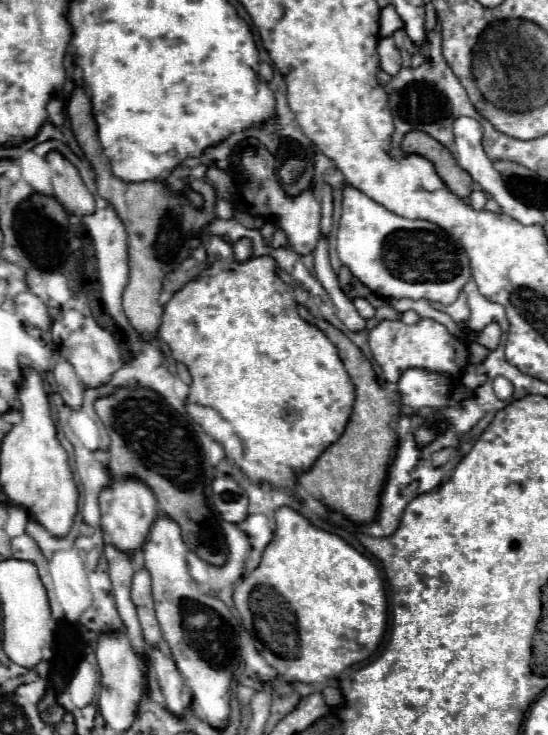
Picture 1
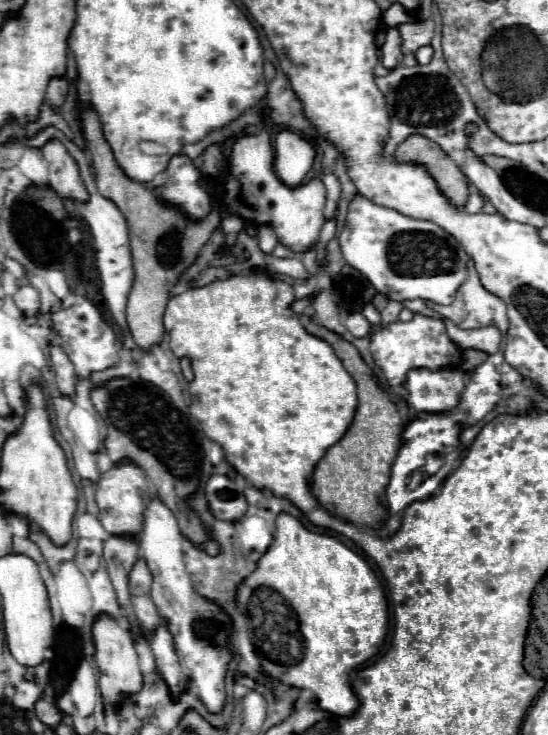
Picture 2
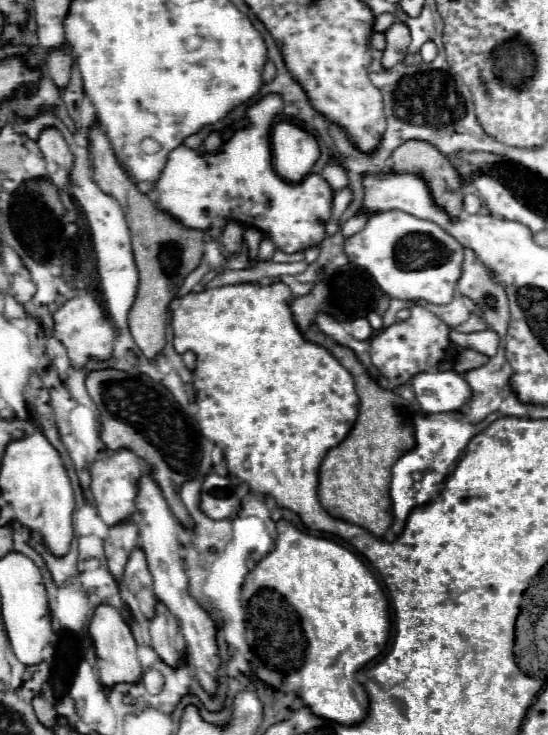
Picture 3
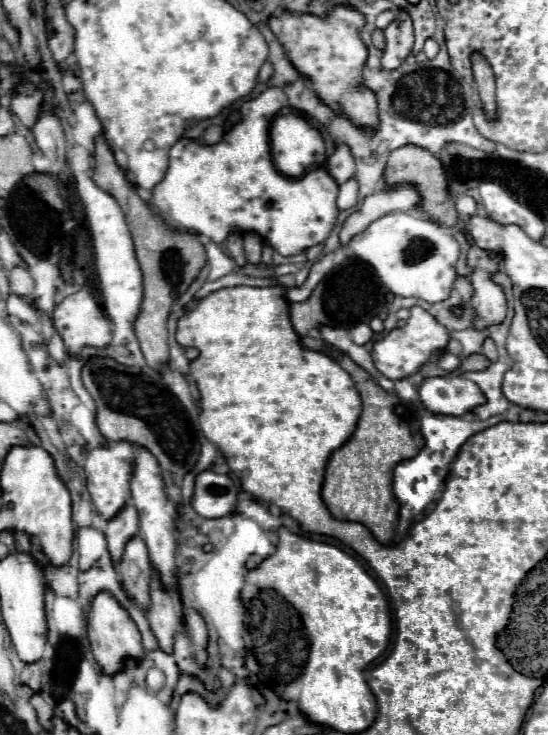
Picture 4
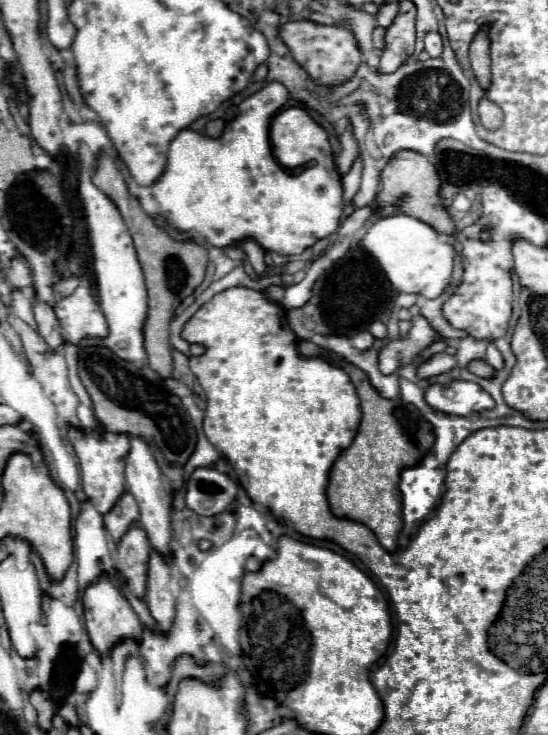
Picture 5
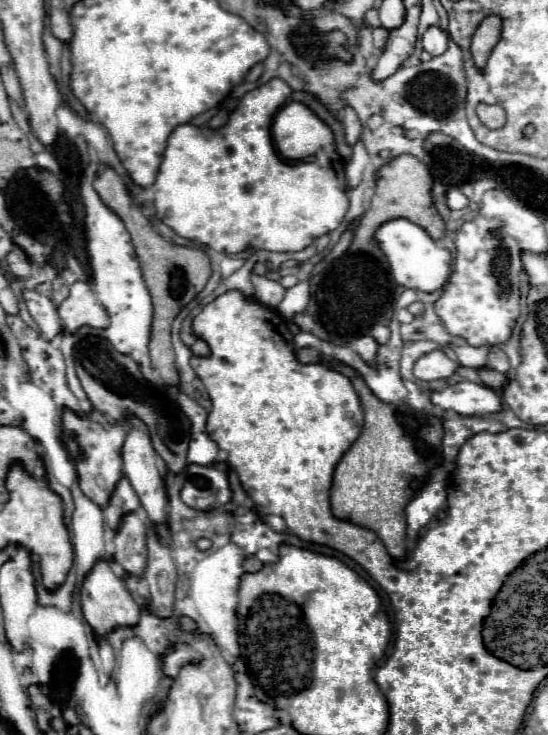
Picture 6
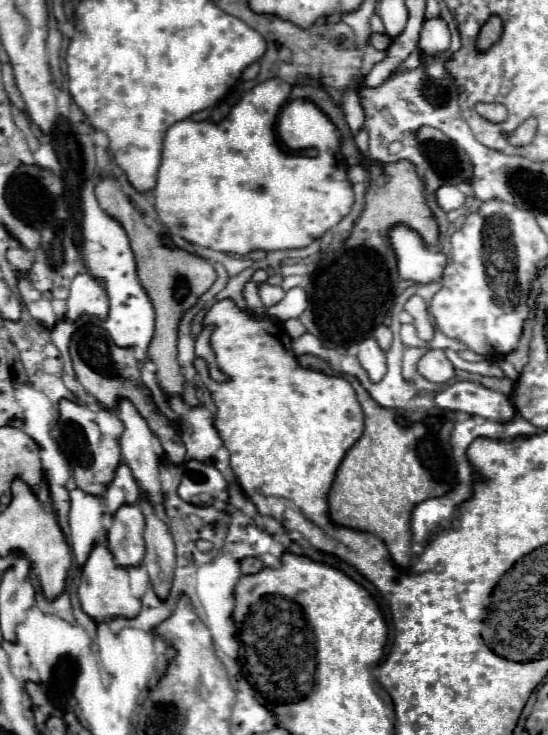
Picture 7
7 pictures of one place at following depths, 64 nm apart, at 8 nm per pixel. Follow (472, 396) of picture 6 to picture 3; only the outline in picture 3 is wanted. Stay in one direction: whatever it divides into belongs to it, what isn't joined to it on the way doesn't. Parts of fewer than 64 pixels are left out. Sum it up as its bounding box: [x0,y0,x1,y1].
[410,370,472,412]

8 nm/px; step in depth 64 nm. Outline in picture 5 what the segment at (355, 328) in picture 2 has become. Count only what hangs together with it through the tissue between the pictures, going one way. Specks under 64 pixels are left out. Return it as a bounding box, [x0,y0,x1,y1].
[350,330,374,352]

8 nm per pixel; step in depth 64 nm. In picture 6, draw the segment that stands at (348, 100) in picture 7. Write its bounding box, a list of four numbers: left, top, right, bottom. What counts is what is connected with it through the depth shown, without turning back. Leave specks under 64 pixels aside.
[342,108,362,146]

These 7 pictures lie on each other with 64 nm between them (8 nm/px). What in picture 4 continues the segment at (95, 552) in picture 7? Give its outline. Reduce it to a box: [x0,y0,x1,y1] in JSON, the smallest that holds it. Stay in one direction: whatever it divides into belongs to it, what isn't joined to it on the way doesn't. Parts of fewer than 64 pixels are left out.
[88,590,142,674]

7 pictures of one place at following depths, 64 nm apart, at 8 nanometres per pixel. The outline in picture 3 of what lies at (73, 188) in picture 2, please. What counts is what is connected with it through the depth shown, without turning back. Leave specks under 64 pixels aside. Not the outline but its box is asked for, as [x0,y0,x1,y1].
[38,126,72,188]

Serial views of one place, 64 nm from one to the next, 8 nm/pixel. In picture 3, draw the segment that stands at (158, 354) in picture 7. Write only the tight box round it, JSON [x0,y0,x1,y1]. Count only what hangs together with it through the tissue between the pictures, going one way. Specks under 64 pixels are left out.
[90,126,206,360]

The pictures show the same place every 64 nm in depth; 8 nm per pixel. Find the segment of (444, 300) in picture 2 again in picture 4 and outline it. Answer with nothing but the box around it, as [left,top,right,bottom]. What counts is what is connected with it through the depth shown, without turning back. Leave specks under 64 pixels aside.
[350,214,460,302]

